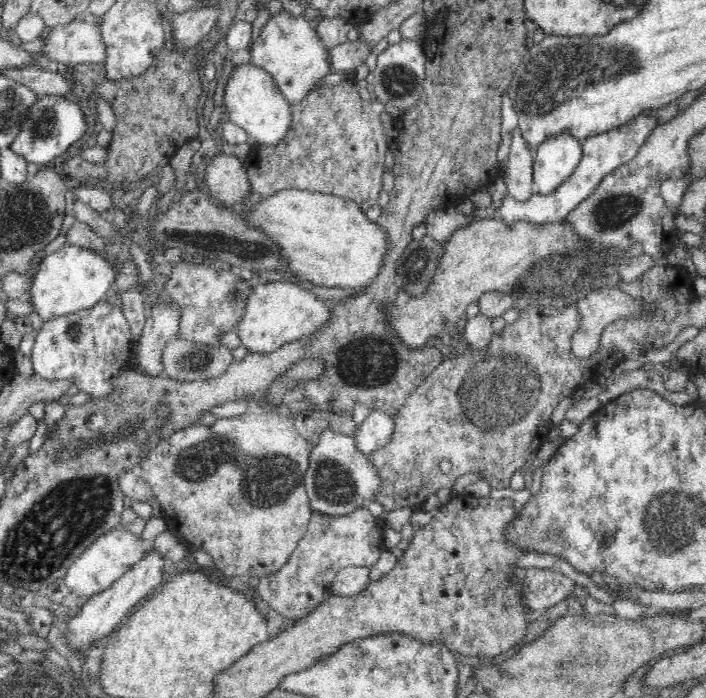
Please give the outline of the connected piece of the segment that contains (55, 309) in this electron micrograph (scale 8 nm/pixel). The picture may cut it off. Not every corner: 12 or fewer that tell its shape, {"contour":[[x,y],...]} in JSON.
{"contour":[[64,245],[31,287],[43,322],[93,308],[115,287],[101,254]]}

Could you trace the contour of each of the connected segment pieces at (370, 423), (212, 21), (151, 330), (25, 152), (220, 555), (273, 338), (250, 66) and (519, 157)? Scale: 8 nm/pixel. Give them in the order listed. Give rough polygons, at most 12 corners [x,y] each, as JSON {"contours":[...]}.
{"contours":[[[374,409],[352,435],[359,452],[388,445],[395,418]],[[219,7],[171,18],[175,44],[196,46],[216,26]],[[176,301],[156,303],[145,320],[138,366],[162,377],[162,352],[176,337]],[[42,96],[9,148],[52,166],[85,132],[78,104]],[[247,410],[138,469],[169,531],[228,577],[303,543],[310,442]],[[300,285],[249,287],[236,332],[248,353],[304,338],[329,318]],[[256,63],[232,70],[223,98],[251,144],[288,132],[291,104]],[[517,126],[505,163],[507,195],[526,202],[534,150]]]}

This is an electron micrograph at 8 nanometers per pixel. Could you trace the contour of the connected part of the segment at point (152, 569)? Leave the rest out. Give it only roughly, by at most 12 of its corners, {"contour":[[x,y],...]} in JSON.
{"contour":[[150,549],[72,620],[66,642],[78,654],[109,635],[162,582]]}

